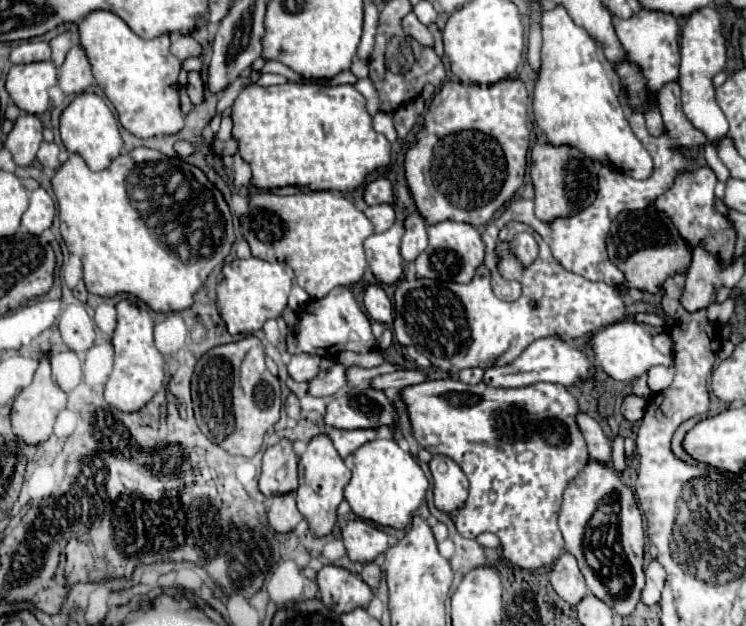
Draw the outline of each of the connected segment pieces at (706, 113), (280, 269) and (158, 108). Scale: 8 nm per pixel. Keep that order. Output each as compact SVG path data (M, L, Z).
M700 8L696 12L692 12L682 28L682 42L680 42L680 54L682 54L682 62L680 62L680 76L678 76L678 84L682 88L682 110L686 114L686 118L706 134L708 144L704 148L704 156L708 166L714 170L716 178L720 182L726 182L730 178L730 170L724 166L724 162L720 160L716 148L710 144L716 138L722 138L728 132L728 122L720 110L720 106L714 100L714 84L712 78L718 72L724 72L728 66L728 58L726 58L726 42L728 42L728 32L724 26L724 18L722 14L712 8Z
M260 258L232 260L222 268L222 280L218 284L218 310L228 326L230 334L250 334L260 330L266 320L278 318L286 308L286 300L294 282L292 268L288 264L272 264Z
M98 10L88 14L80 24L80 42L90 58L98 86L114 104L120 124L130 134L136 138L154 138L178 134L184 128L184 114L178 96L178 74L182 62L170 52L170 34L144 40L116 14Z

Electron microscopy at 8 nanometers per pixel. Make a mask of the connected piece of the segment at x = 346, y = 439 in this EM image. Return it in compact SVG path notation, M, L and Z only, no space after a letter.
M326 428L326 434L334 442L338 454L346 458L354 450L358 450L362 444L374 440L378 436L376 428L358 428L358 430L340 430L340 428Z

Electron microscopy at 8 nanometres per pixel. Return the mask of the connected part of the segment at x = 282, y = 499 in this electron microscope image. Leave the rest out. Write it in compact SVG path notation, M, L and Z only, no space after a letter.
M278 494L272 496L268 508L268 522L276 532L290 532L302 520L300 510L296 508L296 494Z

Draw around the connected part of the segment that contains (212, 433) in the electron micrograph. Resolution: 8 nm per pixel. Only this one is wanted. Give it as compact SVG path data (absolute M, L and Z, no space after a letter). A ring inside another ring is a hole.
M256 336L208 350L192 376L192 402L198 428L230 454L254 456L264 434L280 418L280 382L264 364L264 346Z

